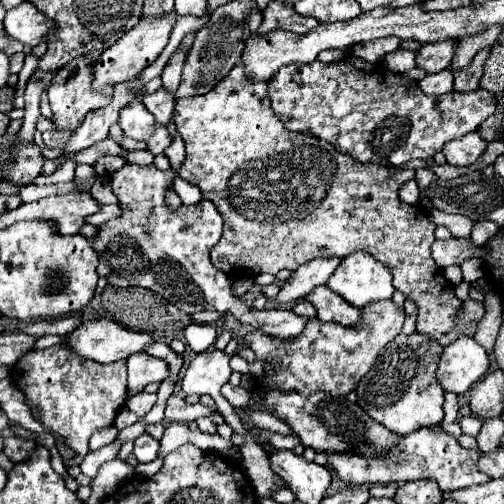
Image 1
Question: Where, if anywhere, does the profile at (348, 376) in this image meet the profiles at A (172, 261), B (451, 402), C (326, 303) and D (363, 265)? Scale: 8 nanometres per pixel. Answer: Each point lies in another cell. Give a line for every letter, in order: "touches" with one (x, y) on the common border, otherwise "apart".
A: touches (279, 337)
B: apart
C: touches (342, 324)
D: touches (376, 301)

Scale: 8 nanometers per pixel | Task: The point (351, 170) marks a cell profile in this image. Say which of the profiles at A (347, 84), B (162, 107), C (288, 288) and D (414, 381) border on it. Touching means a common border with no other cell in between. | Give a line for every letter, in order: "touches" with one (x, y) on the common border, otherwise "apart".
A: touches (317, 136)
B: touches (173, 110)
C: touches (315, 259)
D: touches (429, 336)

